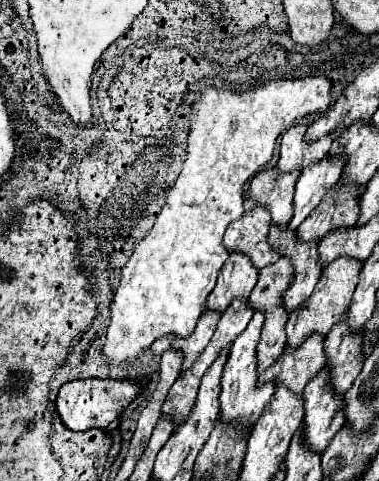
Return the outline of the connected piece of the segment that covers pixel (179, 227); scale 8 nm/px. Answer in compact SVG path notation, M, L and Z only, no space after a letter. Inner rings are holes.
M324 77L270 81L264 87L254 89L250 97L246 97L246 93L234 93L228 89L206 89L200 95L200 99L192 105L194 113L184 167L174 183L174 189L170 189L166 205L162 207L152 231L134 249L134 255L122 271L120 287L112 303L112 321L106 333L106 343L102 347L108 365L118 367L136 361L158 337L188 337L194 331L196 321L204 311L204 301L216 285L218 271L228 259L228 253L222 249L224 231L244 213L244 185L272 159L276 139L286 129L296 125L306 115L322 115L328 107L330 81L324 81Z

